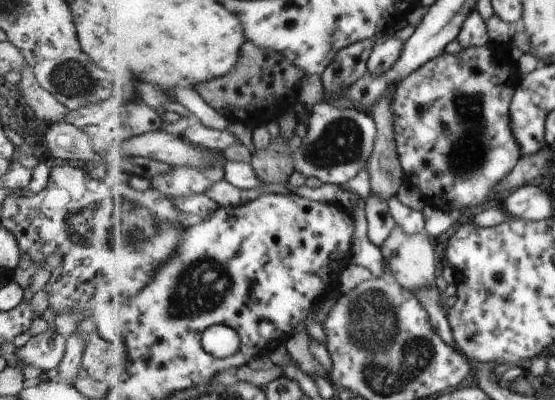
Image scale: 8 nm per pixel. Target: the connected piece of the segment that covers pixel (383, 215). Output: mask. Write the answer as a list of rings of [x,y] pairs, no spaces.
[[[371,190],[369,197],[364,202],[369,237],[374,241],[376,246],[381,247],[394,230],[397,222],[391,215],[391,208],[388,206],[388,202],[378,193]]]

